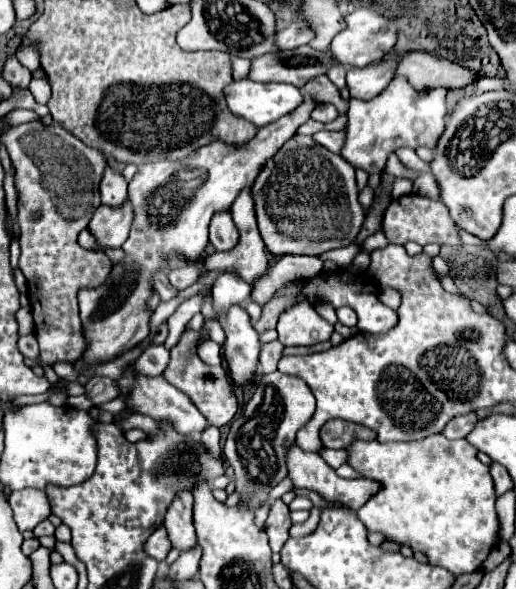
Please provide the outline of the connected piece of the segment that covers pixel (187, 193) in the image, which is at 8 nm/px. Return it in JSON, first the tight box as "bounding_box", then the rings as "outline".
{"bounding_box":[74,95,316,371],"outline":[[[304,95],[304,101],[302,101],[302,105],[298,105],[298,109],[294,109],[292,113],[288,113],[286,117],[280,117],[278,121],[274,121],[270,125],[260,127],[258,133],[254,135],[254,139],[250,139],[244,145],[224,145],[224,143],[216,141],[212,145],[196,149],[194,153],[190,153],[184,159],[146,163],[146,165],[138,167],[134,179],[128,183],[128,187],[130,187],[128,199],[132,201],[132,207],[134,207],[134,221],[132,221],[130,237],[122,245],[126,259],[122,265],[114,267],[114,271],[110,273],[110,277],[104,285],[100,285],[98,289],[92,289],[92,291],[82,289],[82,325],[86,331],[88,349],[86,349],[84,357],[74,363],[74,367],[78,371],[82,371],[84,367],[88,367],[92,363],[108,361],[120,351],[132,349],[148,335],[150,311],[146,311],[144,305],[152,293],[152,285],[150,285],[152,271],[156,271],[156,269],[164,271],[170,251],[182,251],[188,261],[194,261],[200,257],[200,253],[208,245],[208,225],[210,225],[212,215],[216,211],[228,209],[234,203],[238,193],[242,189],[246,189],[246,185],[250,185],[256,179],[256,175],[264,167],[266,159],[272,157],[298,131],[298,127],[310,119],[310,113],[314,111],[314,107],[316,107],[316,99],[310,95]]]}

